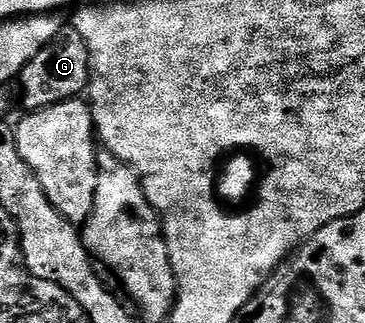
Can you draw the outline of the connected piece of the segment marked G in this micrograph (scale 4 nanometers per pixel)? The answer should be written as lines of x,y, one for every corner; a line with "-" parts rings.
63,28
58,31
58,37
48,43
32,60
23,68
16,79
18,94
22,97
22,110
29,112
48,108
52,104
60,104
69,98
77,98
90,85
90,61
88,48
73,28

